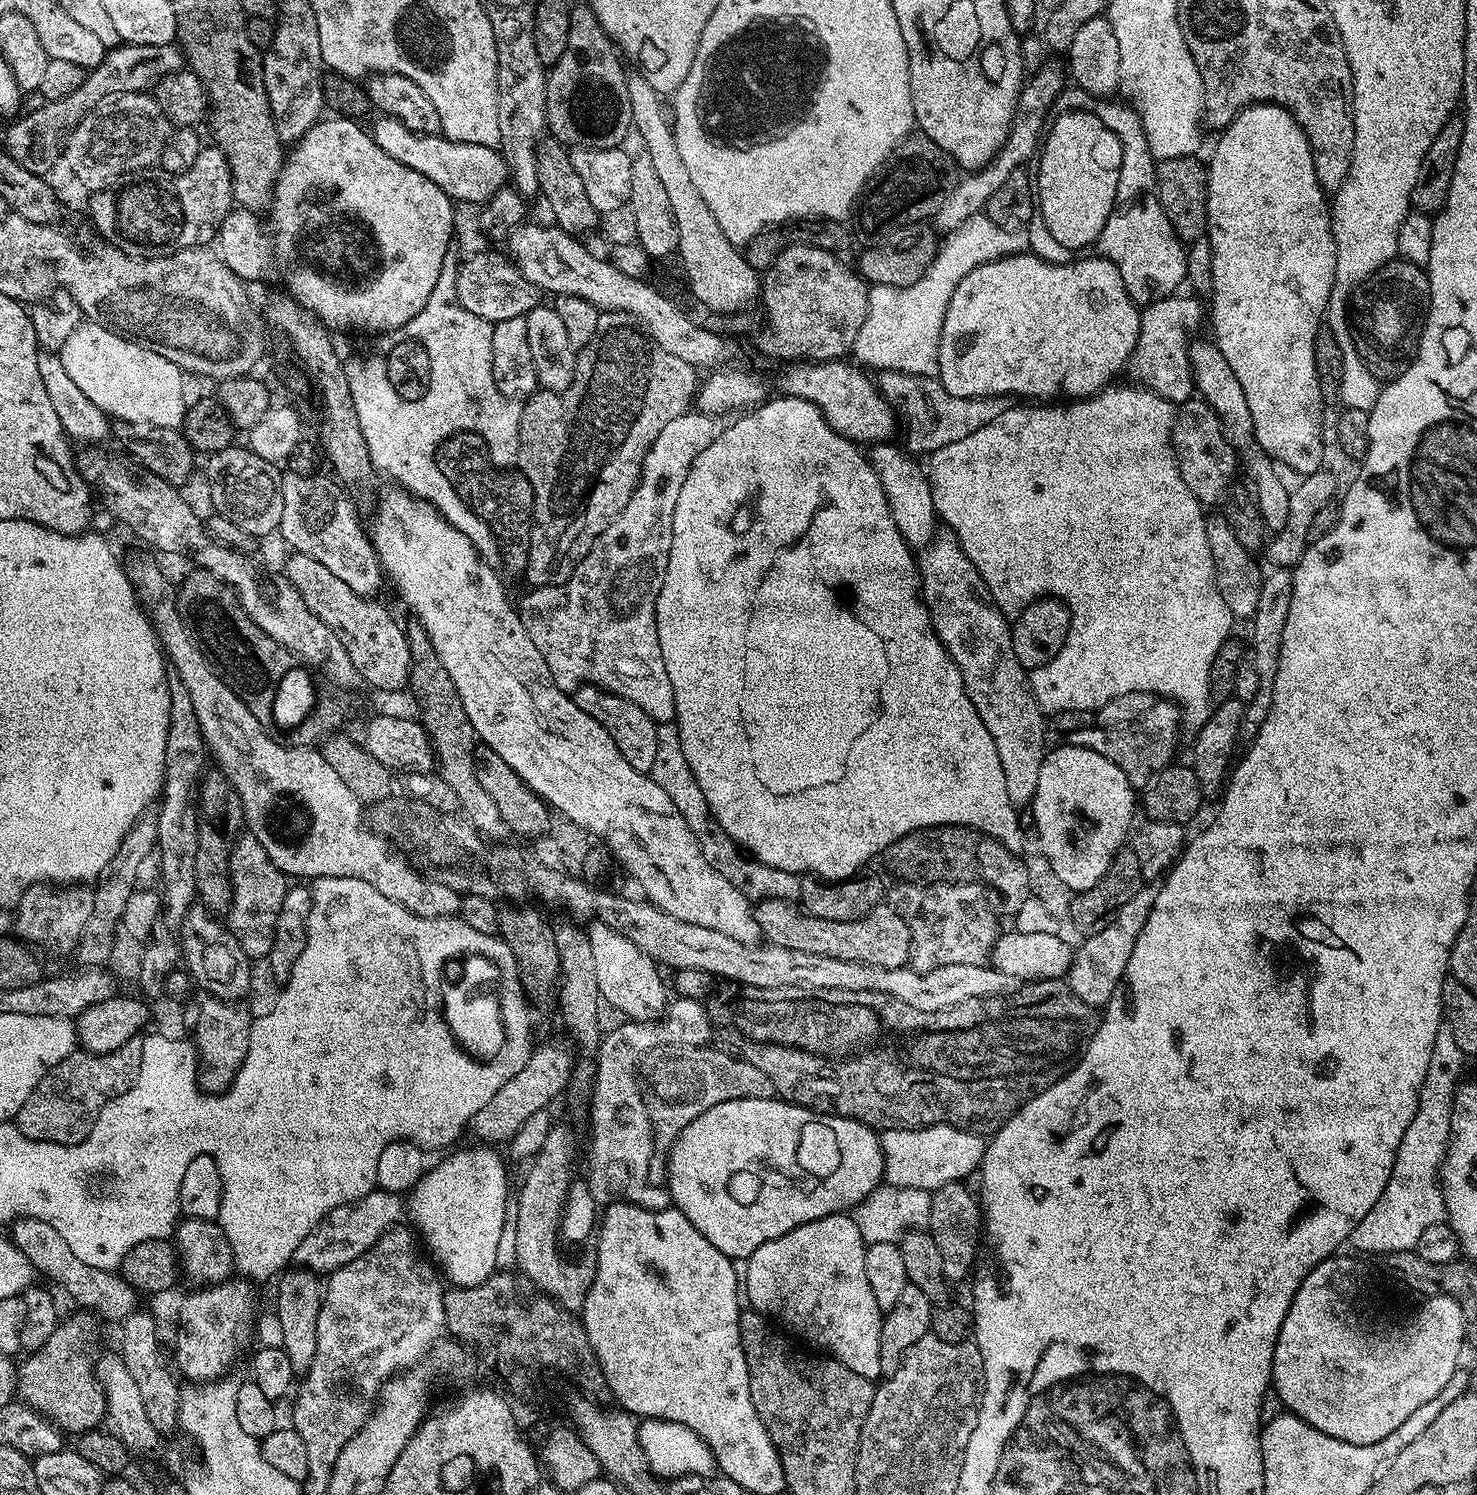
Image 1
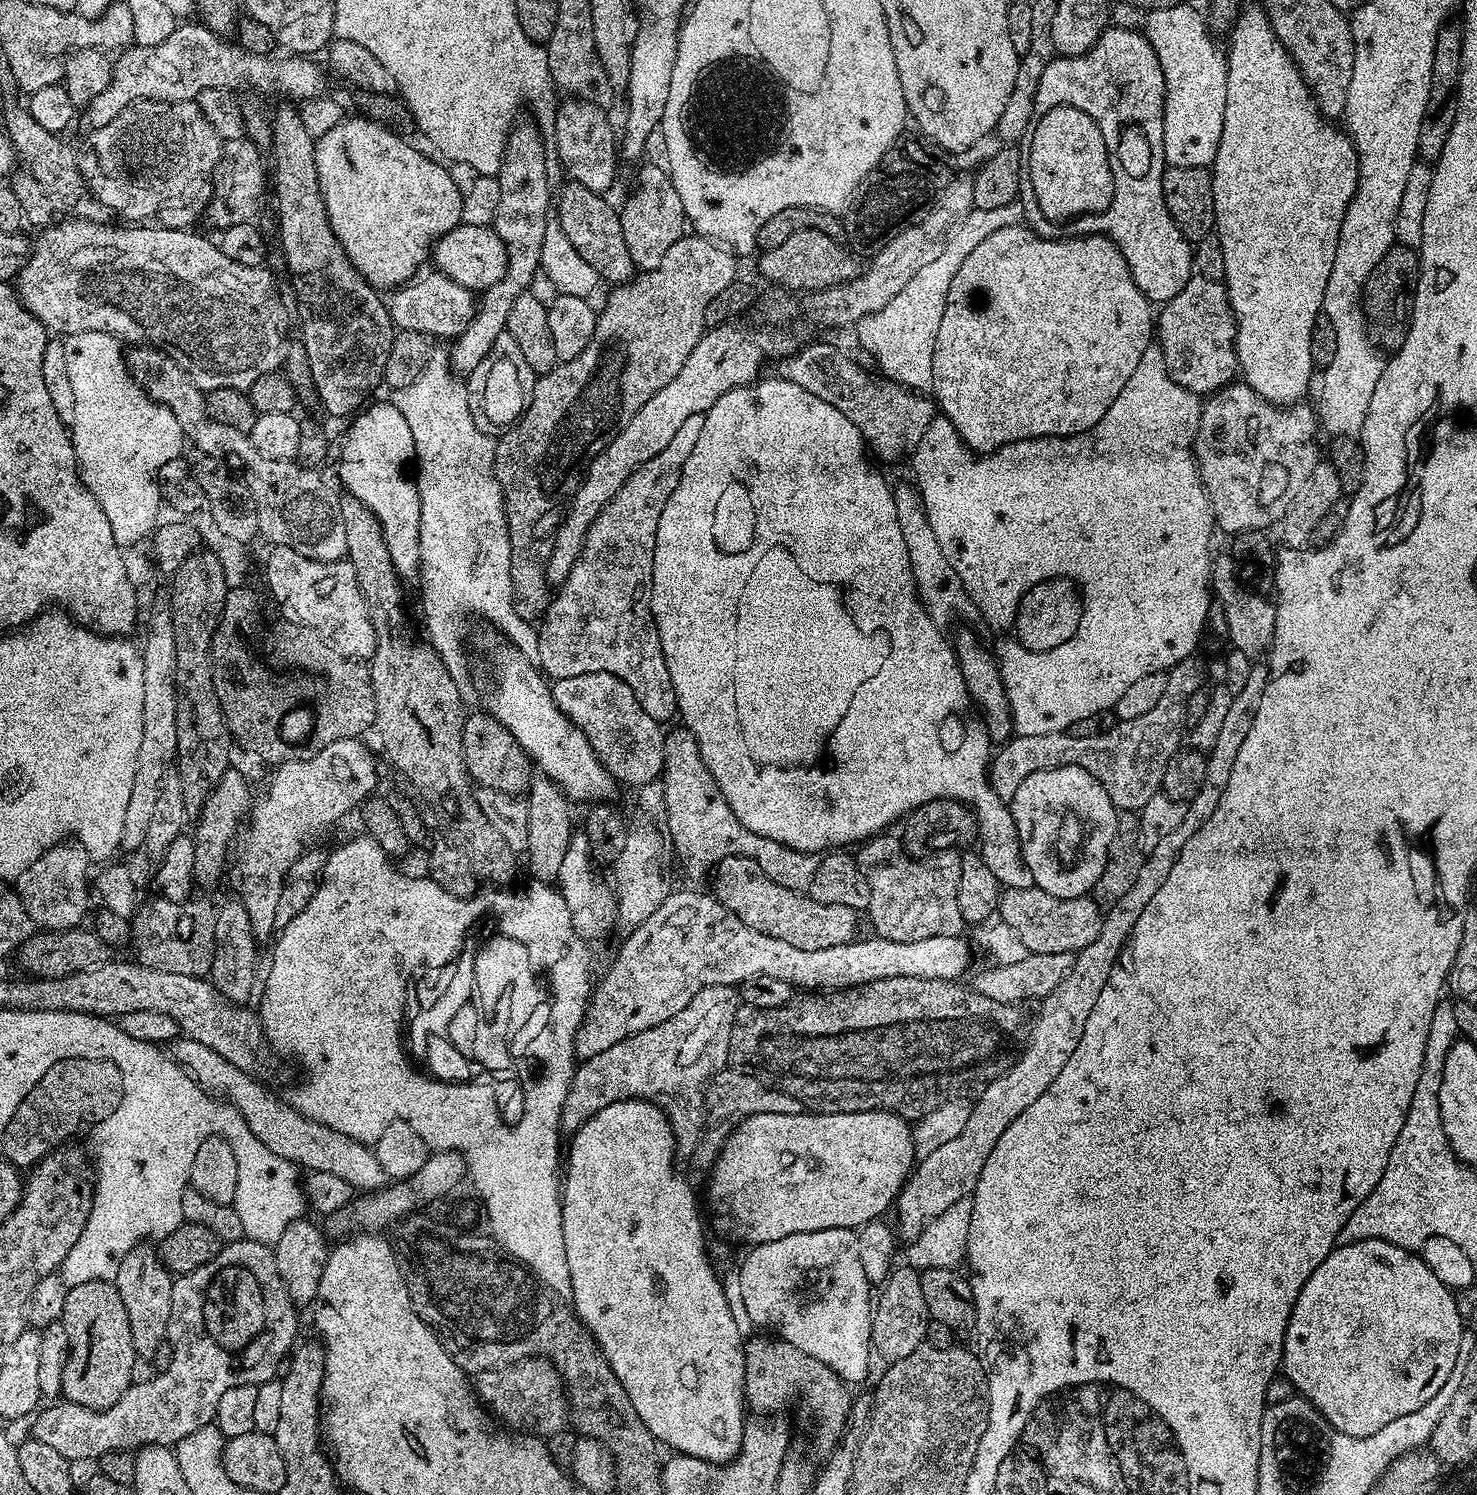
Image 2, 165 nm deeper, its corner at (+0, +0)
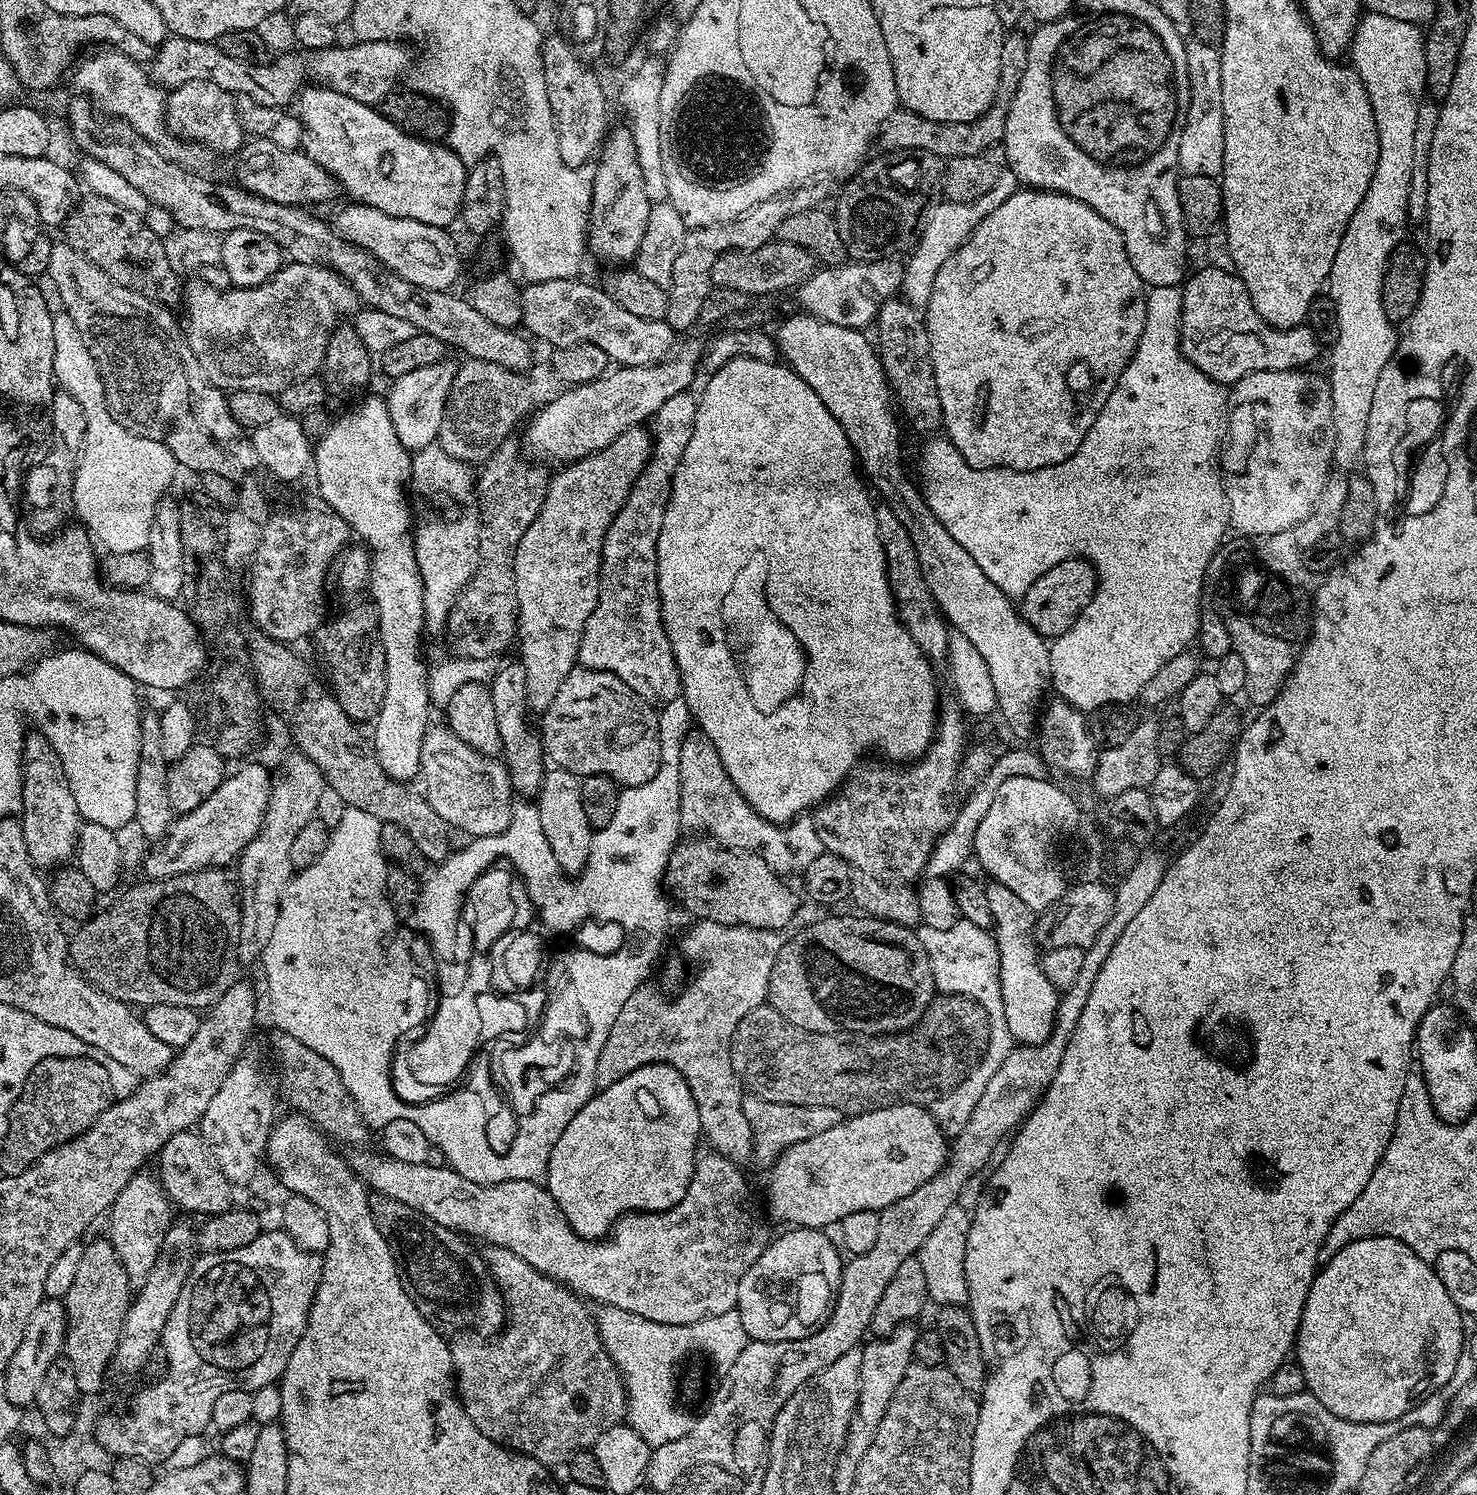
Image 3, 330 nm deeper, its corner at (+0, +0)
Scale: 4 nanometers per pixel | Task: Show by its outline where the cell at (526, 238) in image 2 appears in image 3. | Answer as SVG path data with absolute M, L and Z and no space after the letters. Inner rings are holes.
M445 358L436 364L410 370L410 374L402 374L391 381L392 389L386 395L386 403L396 436L404 448L419 450L437 443L448 395L456 377L457 365L450 360Z

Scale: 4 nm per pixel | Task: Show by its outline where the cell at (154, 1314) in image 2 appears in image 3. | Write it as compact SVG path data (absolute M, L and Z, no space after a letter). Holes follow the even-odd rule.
M144 1175L132 1176L130 1182L122 1186L122 1194L118 1194L106 1216L107 1239L111 1240L118 1254L118 1262L122 1262L122 1270L126 1270L129 1281L136 1286L144 1283L149 1270L154 1266L160 1253L162 1238L170 1223L168 1215L174 1212L168 1194L161 1188L159 1179L155 1175Z

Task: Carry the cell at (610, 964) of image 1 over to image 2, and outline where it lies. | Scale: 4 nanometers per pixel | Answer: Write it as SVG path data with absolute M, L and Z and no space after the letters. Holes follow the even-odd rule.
M573 831L566 856L562 858L562 866L558 866L555 883L566 902L566 910L570 910L574 930L587 942L602 939L612 927L617 927L618 924L613 885L607 884L596 871L598 871L597 865L588 855L588 839L583 831Z

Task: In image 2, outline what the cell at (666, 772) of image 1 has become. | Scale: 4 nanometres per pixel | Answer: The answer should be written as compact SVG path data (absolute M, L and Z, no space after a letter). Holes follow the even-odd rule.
M677 726L665 735L662 783L662 809L668 819L668 836L681 862L690 871L707 873L724 856L745 856L754 861L765 876L778 882L778 886L807 893L818 871L820 856L815 852L799 852L746 830L746 826L734 818L734 810L730 810L726 798L722 798L722 790L718 790L710 770L706 770L706 762L702 762L702 750L698 750L694 734L686 727Z

